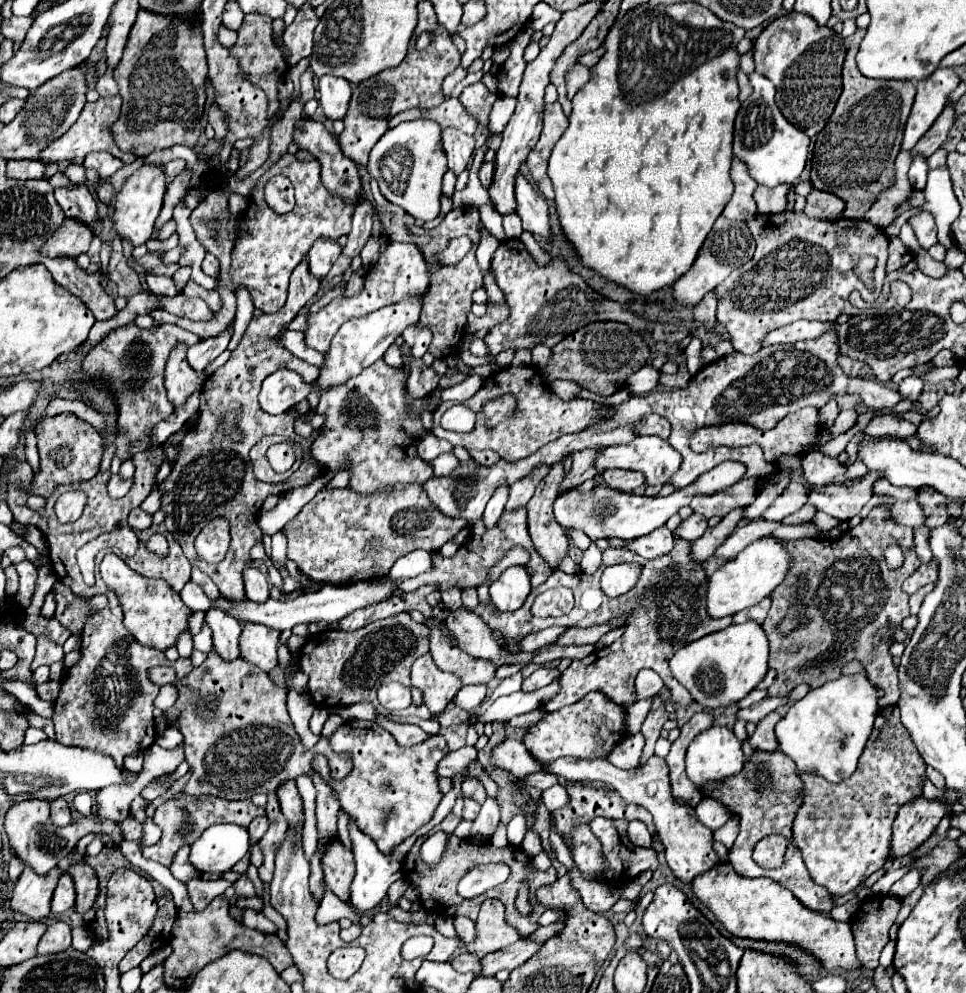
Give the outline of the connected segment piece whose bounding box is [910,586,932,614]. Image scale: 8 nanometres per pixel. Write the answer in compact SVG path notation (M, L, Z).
M924 586L924 588L920 588L916 594L912 594L912 596L910 596L910 612L912 612L912 614L916 614L916 612L918 612L918 608L920 608L920 604L922 604L922 600L924 600L924 596L926 596L930 590L932 590L932 586Z

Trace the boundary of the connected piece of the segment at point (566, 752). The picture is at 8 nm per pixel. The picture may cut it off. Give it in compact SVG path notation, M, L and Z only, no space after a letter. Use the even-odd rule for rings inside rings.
M588 692L576 704L564 706L556 712L548 712L536 726L532 726L524 736L526 750L540 762L550 764L562 756L572 756L580 760L606 758L614 744L624 738L624 708L610 702L602 692Z

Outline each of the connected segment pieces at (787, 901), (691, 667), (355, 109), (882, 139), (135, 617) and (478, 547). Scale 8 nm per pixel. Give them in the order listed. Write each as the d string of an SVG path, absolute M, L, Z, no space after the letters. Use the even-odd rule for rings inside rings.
M718 862L714 868L710 868L710 872L702 872L702 876L696 876L692 886L698 900L706 904L734 936L800 944L802 948L812 952L826 970L858 968L850 924L836 922L824 912L814 912L806 908L794 894L788 892L788 888L782 888L782 884L778 884L776 880L744 878L734 874L730 862Z
M744 622L730 624L724 630L712 632L680 648L672 660L670 670L674 678L692 694L704 708L716 710L742 700L768 672L768 640L760 624Z
M418 2L418 24L416 24L408 54L402 60L402 64L398 68L388 68L386 72L378 72L378 76L372 76L370 80L362 80L362 84L352 88L352 100L350 100L348 112L344 116L346 128L338 136L344 156L350 156L356 164L366 166L368 152L380 140L380 136L388 130L388 120L392 116L396 116L398 112L412 108L412 106L434 108L444 102L442 82L458 64L460 64L460 52L456 50L448 30L442 30L442 26L438 24L432 2ZM420 32L434 34L434 42L426 50L414 48L414 42Z
M858 28L844 40L848 48L842 70L844 90L830 122L816 138L810 172L814 188L832 192L846 202L846 218L862 218L878 194L892 184L894 158L900 150L904 126L916 96L916 88L910 80L870 80L858 72L856 52L864 34L866 32Z
M106 554L100 564L100 574L104 584L116 592L122 610L124 610L124 626L126 630L144 646L152 646L158 650L166 650L168 646L176 644L176 638L182 630L188 628L188 616L192 614L190 608L182 602L180 594L170 588L168 582L160 578L144 578L142 574L134 572L126 566L122 558L116 554Z
M518 508L516 512L504 512L504 516L500 516L498 524L492 528L492 530L486 530L482 520L478 520L474 526L472 526L472 534L470 534L470 540L458 548L458 552L452 556L452 558L444 558L440 552L434 556L434 570L428 572L428 574L421 574L416 578L410 578L406 580L400 580L398 582L398 588L405 592L413 592L421 586L438 586L440 592L448 590L448 588L476 588L480 584L486 584L486 580L490 580L490 572L494 568L496 562L500 562L506 552L514 546L522 546L526 548L526 552L530 554L530 562L524 566L526 572L530 572L530 582L532 582L532 590L538 588L542 582L546 582L546 578L552 574L552 570L548 568L548 564L538 556L538 552L534 550L532 542L530 542L530 536L528 536L528 526L526 526L526 510L524 508Z

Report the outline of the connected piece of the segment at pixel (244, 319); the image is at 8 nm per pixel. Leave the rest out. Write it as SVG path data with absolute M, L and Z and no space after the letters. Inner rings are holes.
M244 286L236 288L236 300L238 300L238 308L236 308L236 318L234 318L234 334L232 334L232 340L228 344L228 350L234 350L238 346L244 330L248 328L248 324L252 320L252 312L254 312L250 292Z

